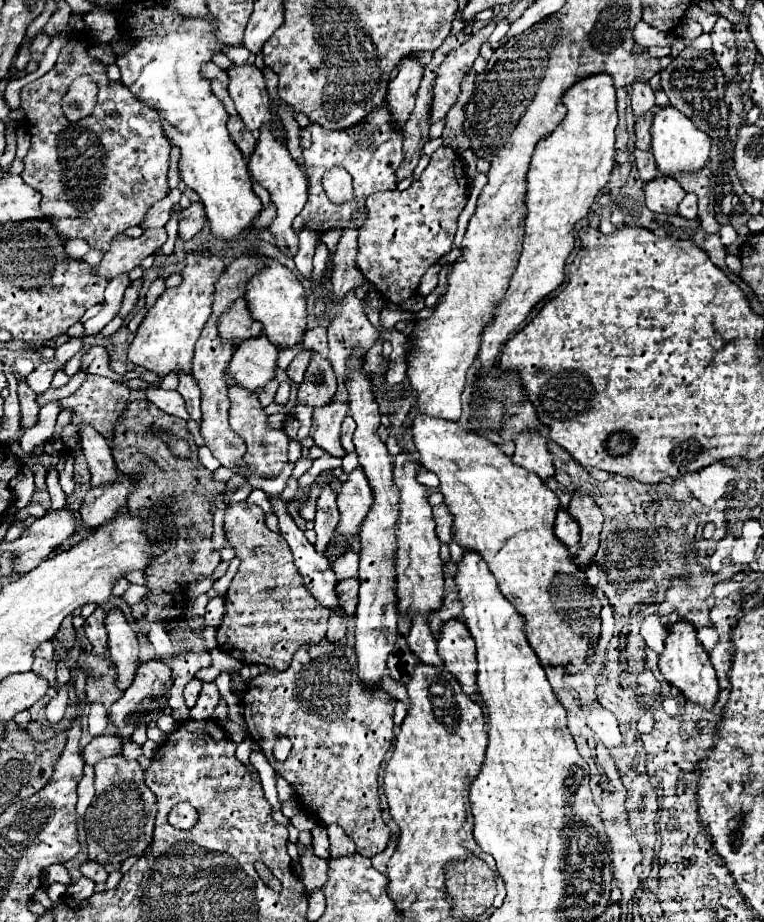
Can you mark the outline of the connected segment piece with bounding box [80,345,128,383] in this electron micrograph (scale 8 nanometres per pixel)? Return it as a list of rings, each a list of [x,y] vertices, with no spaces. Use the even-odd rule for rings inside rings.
[[[92,345],[88,349],[88,353],[82,355],[82,359],[80,359],[80,371],[92,373],[92,375],[104,375],[104,377],[114,379],[118,383],[128,383],[128,379],[124,379],[122,375],[118,375],[118,373],[114,373],[110,369],[108,351],[106,351],[106,347],[100,347],[100,345]]]

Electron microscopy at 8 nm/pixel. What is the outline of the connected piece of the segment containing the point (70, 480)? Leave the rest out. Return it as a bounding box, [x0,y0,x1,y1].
[59,454,75,497]

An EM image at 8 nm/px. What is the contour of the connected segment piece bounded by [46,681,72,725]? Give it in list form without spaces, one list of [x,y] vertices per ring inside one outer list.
[[[72,681],[58,689],[58,694],[46,705],[46,719],[54,725],[64,719],[66,707],[68,707],[68,690],[72,687]]]

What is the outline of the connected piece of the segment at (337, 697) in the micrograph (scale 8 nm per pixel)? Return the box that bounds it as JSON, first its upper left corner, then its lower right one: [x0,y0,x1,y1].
[242,643,394,857]

